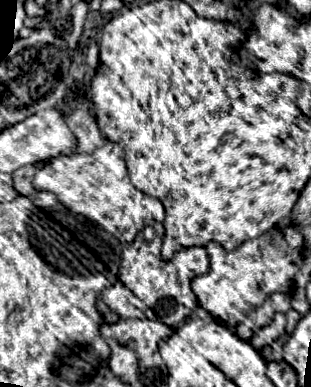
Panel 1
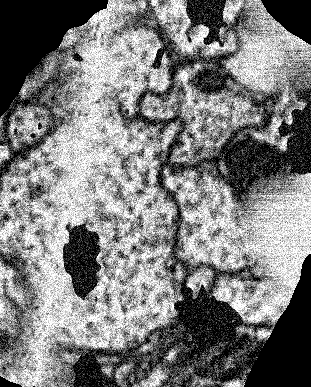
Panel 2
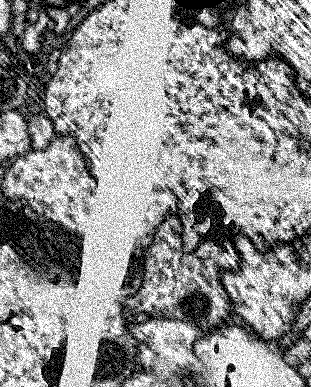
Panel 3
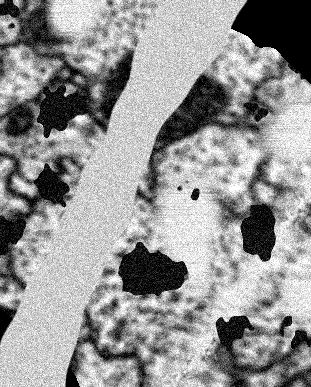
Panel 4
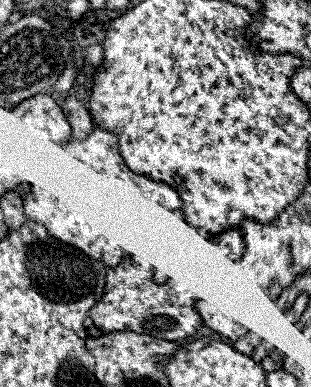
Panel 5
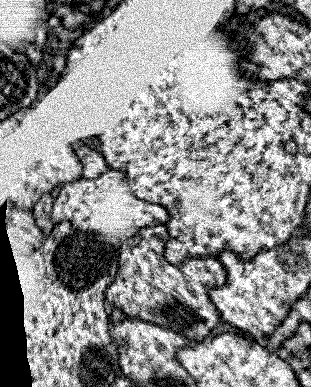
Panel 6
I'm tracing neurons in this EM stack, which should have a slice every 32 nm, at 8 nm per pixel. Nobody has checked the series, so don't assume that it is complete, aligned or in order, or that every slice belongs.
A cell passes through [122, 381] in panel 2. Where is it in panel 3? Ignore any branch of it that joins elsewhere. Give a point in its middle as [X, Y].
[63, 20]

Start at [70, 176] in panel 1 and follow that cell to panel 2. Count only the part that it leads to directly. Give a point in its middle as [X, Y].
[214, 228]

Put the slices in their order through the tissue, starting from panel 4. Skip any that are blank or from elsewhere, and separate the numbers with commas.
4, 5, 1, 6, 3, 2

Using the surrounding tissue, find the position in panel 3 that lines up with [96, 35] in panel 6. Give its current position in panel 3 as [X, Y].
[81, 36]

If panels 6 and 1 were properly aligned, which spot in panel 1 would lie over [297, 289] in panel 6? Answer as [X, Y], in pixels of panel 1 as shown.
[273, 278]

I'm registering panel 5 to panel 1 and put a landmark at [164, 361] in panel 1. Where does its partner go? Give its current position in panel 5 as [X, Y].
[160, 375]

